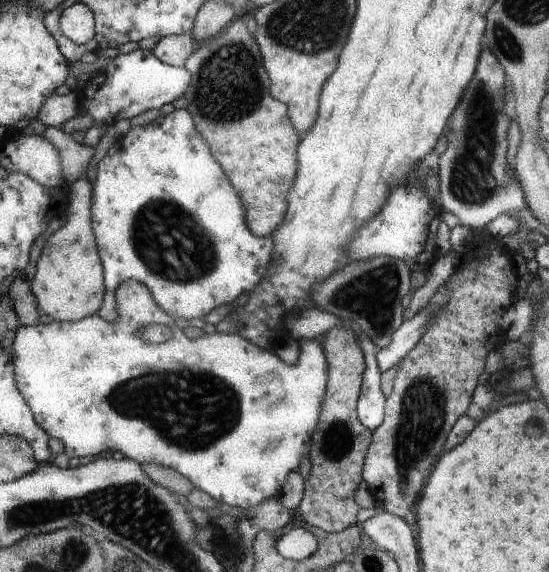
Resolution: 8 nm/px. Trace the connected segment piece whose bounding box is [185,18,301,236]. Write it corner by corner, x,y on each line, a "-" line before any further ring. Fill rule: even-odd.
236,18
218,36
198,43
186,68
191,74
191,90
185,94
189,102
187,110
191,110
191,116
199,122
199,132
211,142
211,150
215,150
215,158
219,158
223,170
231,174
231,184
237,186
243,208
247,206
245,214
251,232
255,236
271,236
289,210
289,190
293,188
299,170
297,150
301,140
297,128
289,120
287,106
271,96
271,78
263,64
257,40
249,34
246,24

